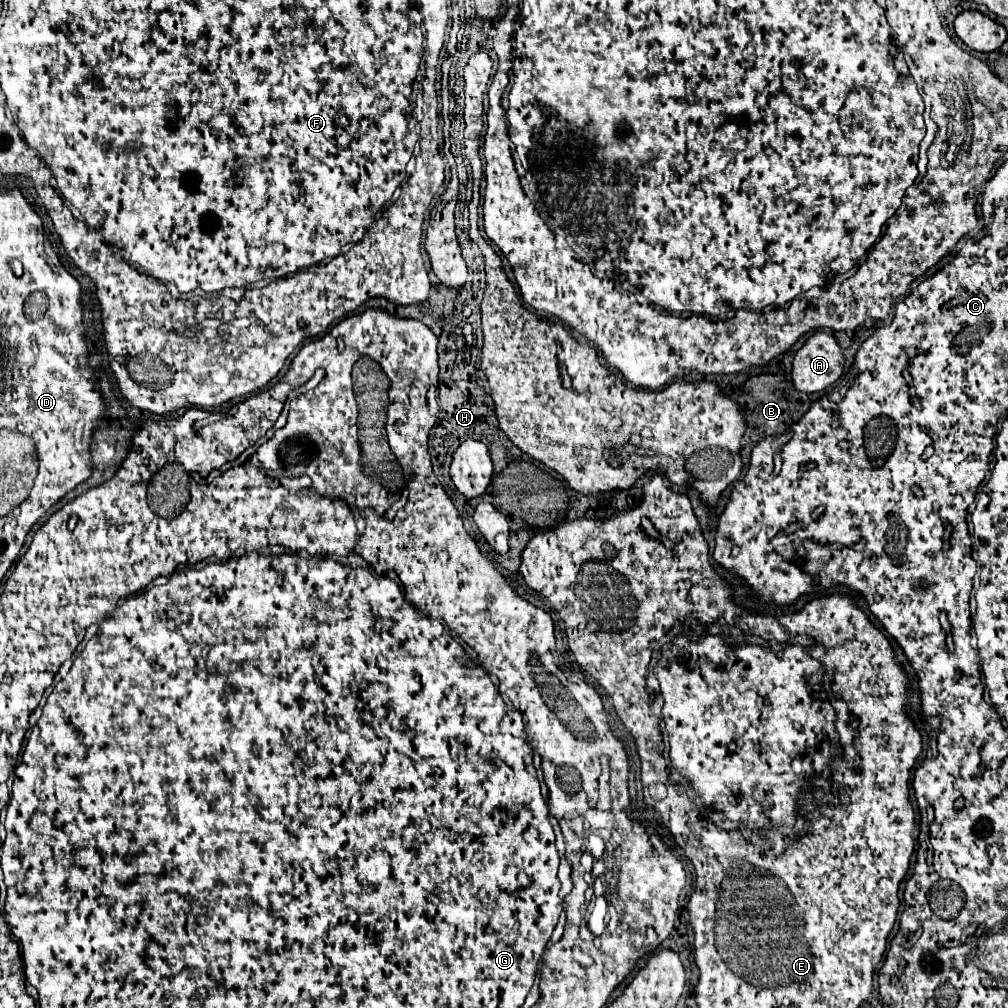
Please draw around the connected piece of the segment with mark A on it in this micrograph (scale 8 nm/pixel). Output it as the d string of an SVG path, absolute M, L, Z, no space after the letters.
M816 332L796 352L792 364L794 386L806 394L822 392L842 376L844 364L846 358L836 338L826 332Z

